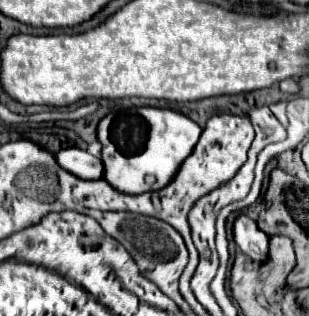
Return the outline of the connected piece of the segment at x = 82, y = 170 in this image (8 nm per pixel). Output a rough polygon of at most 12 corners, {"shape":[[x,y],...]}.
{"shape":[[69,147],[55,153],[57,165],[81,179],[99,179],[99,157]]}

